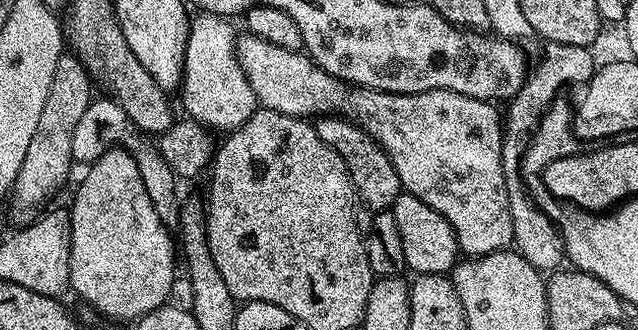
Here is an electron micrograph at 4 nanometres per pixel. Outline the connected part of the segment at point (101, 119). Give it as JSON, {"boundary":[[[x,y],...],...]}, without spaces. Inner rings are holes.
{"boundary":[[[111,97],[104,98],[94,98],[89,112],[77,126],[73,138],[74,164],[92,165],[103,157],[103,153],[114,149],[125,151],[135,161],[135,165],[139,165],[139,175],[147,185],[147,195],[151,197],[151,205],[155,205],[155,213],[159,213],[159,221],[163,221],[163,225],[167,228],[180,228],[183,198],[181,199],[181,191],[177,188],[179,186],[177,172],[169,168],[158,144],[146,132],[139,130],[135,121],[131,121],[131,117],[123,113],[119,104]]]}

